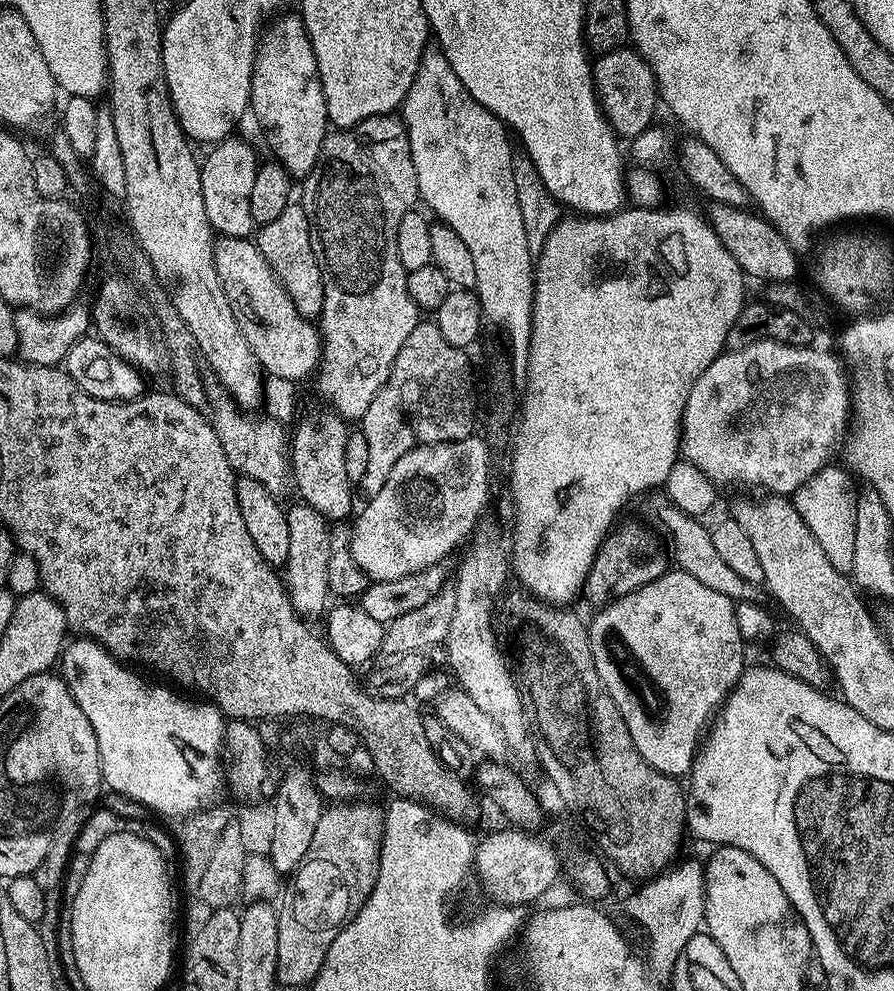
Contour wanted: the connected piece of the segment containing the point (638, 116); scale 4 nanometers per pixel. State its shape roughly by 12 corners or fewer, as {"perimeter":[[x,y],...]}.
{"perimeter":[[635,47],[597,55],[600,103],[617,137],[653,127],[660,87]]}

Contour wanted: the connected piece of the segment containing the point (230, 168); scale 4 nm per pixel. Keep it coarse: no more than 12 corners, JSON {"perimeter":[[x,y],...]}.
{"perimeter":[[244,140],[211,145],[200,165],[213,233],[251,237],[258,167]]}

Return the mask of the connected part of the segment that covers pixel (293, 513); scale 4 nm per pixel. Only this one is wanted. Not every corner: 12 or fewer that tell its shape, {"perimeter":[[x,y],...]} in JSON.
{"perimeter":[[287,509],[284,580],[301,616],[327,609],[327,517]]}

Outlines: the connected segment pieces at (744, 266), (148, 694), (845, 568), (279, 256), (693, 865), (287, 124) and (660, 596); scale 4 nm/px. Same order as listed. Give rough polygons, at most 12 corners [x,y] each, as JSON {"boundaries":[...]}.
{"boundaries":[[[722,204],[710,216],[745,277],[796,280],[797,254],[770,221]],[[92,638],[58,668],[100,775],[164,816],[220,788],[226,717]],[[829,466],[792,501],[830,564],[851,573],[859,496]],[[292,202],[254,243],[298,311],[316,318],[324,287],[303,207]],[[705,865],[651,877],[628,900],[651,967],[671,973],[704,923]],[[303,20],[261,47],[250,112],[293,178],[330,125]],[[665,570],[587,625],[646,762],[687,777],[740,677],[736,604]]]}

